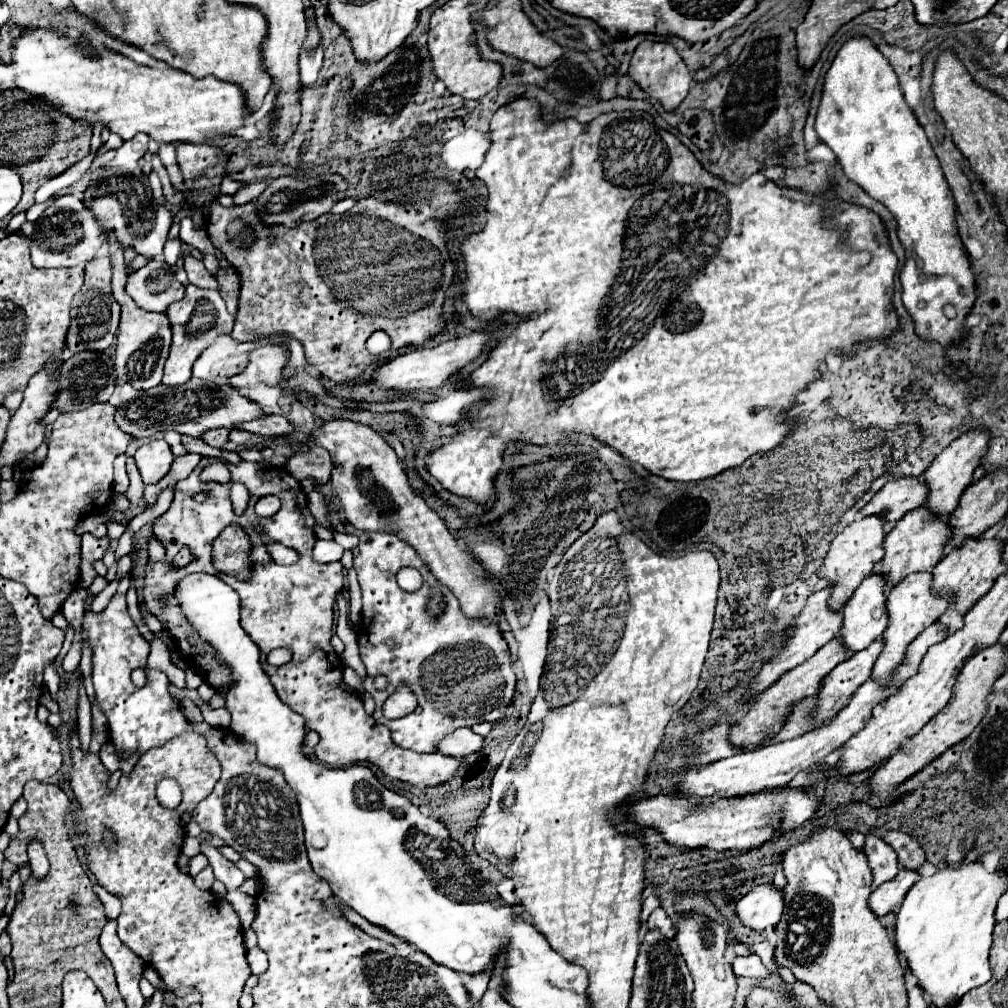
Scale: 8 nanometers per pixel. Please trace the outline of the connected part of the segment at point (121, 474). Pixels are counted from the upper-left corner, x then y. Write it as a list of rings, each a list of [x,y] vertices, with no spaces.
[[[125,454],[117,456],[115,460],[115,480],[113,480],[113,490],[115,492],[125,492],[127,486],[129,486],[129,478],[127,478],[127,472],[125,472]]]

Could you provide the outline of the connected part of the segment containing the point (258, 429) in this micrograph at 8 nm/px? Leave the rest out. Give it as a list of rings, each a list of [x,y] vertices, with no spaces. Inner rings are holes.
[[[271,414],[271,416],[243,424],[243,430],[249,430],[259,436],[277,436],[277,434],[287,436],[287,432],[295,432],[295,424],[291,424],[283,414],[279,414],[279,416]]]

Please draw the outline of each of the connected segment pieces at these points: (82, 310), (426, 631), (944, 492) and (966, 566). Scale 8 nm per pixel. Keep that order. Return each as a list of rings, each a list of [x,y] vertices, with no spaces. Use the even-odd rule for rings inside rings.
[[[95,258],[85,266],[85,286],[81,292],[73,298],[71,304],[71,326],[67,332],[67,348],[75,354],[81,350],[107,350],[115,338],[117,332],[117,322],[119,322],[119,310],[113,310],[111,306],[103,304],[103,296],[111,292],[109,282],[111,282],[113,266],[111,258]]]
[[[363,532],[359,536],[359,556],[353,566],[363,592],[363,612],[357,630],[361,660],[367,668],[363,688],[375,700],[373,718],[391,730],[393,742],[415,752],[435,752],[435,744],[453,730],[503,718],[515,696],[515,674],[511,670],[507,642],[497,626],[465,618],[451,590],[439,586],[417,552],[389,532]],[[405,566],[417,568],[423,576],[421,590],[413,594],[401,590],[395,580],[397,572]],[[433,590],[441,590],[445,602],[443,612],[437,616],[427,610]],[[377,674],[385,674],[389,680],[383,692],[377,692],[373,686],[373,676]],[[399,686],[415,692],[421,714],[387,720],[381,714],[381,706]]]
[[[977,428],[977,430],[965,432],[965,434],[961,434],[957,440],[953,440],[953,442],[933,460],[933,464],[929,466],[929,470],[923,472],[923,478],[925,478],[925,482],[929,484],[927,504],[929,504],[929,508],[931,508],[935,514],[939,514],[939,516],[949,516],[949,514],[957,508],[963,490],[971,484],[973,472],[975,472],[975,468],[979,466],[979,460],[983,458],[983,452],[987,452],[987,432],[979,432],[979,428]]]
[[[967,538],[961,546],[945,554],[933,568],[933,592],[949,596],[949,608],[939,618],[939,622],[949,628],[949,634],[963,626],[963,612],[967,612],[993,586],[997,576],[1007,570],[1007,564],[1003,562],[1003,546],[1005,542],[999,538]]]

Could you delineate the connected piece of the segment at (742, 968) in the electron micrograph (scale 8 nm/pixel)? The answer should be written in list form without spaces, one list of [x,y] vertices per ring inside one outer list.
[[[755,954],[749,956],[735,956],[731,960],[733,972],[739,976],[753,976],[753,978],[765,978],[767,976],[767,968],[763,966],[761,958]]]

